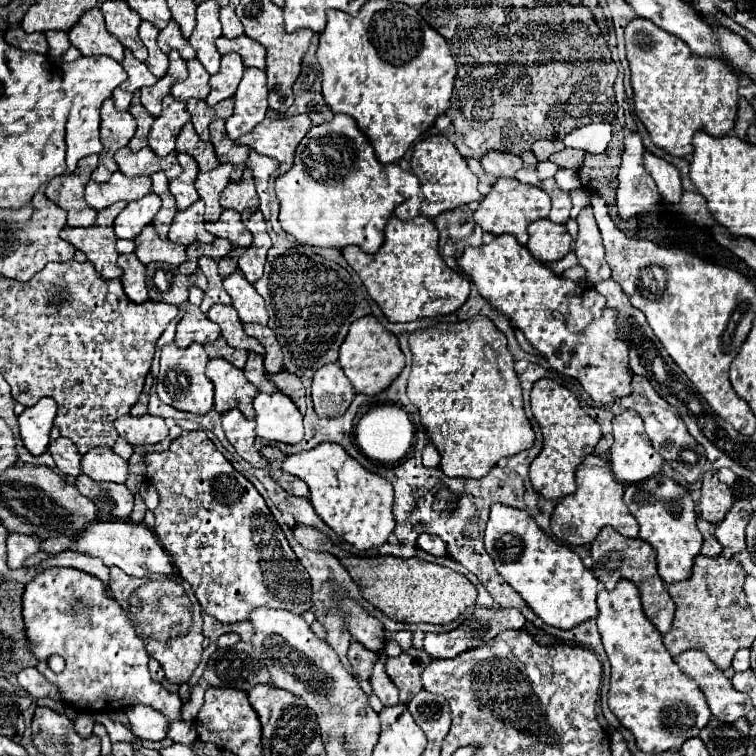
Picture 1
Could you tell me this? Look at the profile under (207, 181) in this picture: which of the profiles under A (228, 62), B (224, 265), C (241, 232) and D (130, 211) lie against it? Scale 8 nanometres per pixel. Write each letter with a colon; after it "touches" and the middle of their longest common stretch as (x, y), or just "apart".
A: apart
B: apart
C: touches (216, 220)
D: apart

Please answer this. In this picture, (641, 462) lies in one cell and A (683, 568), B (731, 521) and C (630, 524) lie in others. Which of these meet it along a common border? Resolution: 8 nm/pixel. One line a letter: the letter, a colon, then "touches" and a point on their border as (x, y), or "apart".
A: touches (644, 480)
B: apart
C: touches (613, 473)

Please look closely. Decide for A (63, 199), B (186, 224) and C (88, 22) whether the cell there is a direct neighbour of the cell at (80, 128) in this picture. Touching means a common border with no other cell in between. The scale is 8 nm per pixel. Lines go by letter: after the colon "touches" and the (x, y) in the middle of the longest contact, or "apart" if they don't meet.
A: touches (79, 161)
B: apart
C: touches (104, 55)

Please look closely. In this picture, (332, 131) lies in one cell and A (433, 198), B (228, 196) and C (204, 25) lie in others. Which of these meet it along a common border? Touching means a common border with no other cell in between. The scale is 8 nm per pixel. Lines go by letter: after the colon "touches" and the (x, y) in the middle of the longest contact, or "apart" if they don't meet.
A: touches (408, 186)
B: apart
C: apart

